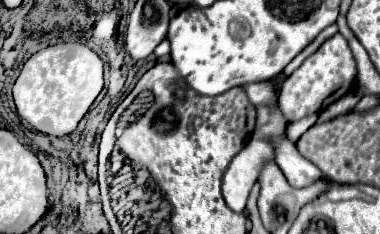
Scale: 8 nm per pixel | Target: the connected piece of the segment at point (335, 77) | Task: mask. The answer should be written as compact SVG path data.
M342 34L332 36L326 40L312 56L308 56L300 68L296 68L280 86L278 90L278 104L288 122L300 120L302 116L308 116L312 112L320 112L326 106L330 106L334 100L342 98L346 92L350 92L356 86L356 62L352 58L352 52L342 38Z

